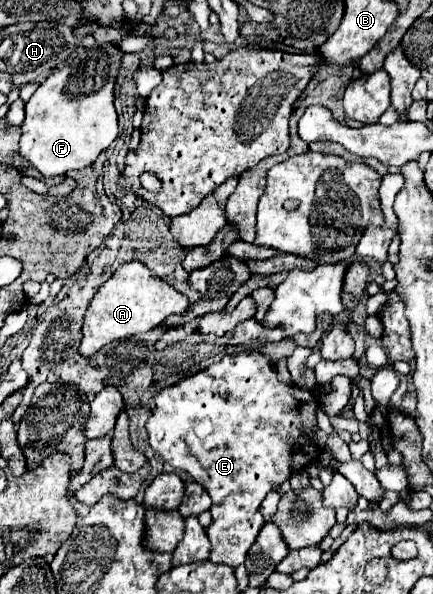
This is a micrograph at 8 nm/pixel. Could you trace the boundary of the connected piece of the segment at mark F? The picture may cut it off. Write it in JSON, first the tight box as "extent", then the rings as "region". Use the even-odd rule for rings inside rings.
{"extent":[19,44,123,176],"region":[[[105,44],[101,48],[79,48],[75,58],[61,70],[53,72],[31,96],[25,104],[25,122],[21,126],[21,140],[19,140],[19,154],[37,168],[43,176],[63,176],[69,170],[81,170],[91,166],[97,156],[109,148],[109,144],[117,138],[117,112],[113,106],[113,86],[115,76],[121,64],[123,52],[117,50],[113,44]]]}

